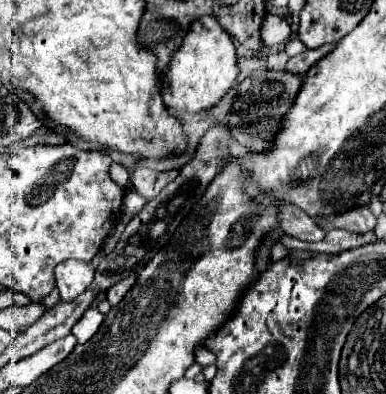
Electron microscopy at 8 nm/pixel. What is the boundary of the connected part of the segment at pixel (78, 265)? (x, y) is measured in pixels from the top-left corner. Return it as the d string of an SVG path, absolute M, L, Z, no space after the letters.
M70 260L56 266L56 286L60 290L62 300L68 302L76 298L76 294L82 294L92 284L94 272L96 268L92 266L92 262Z

